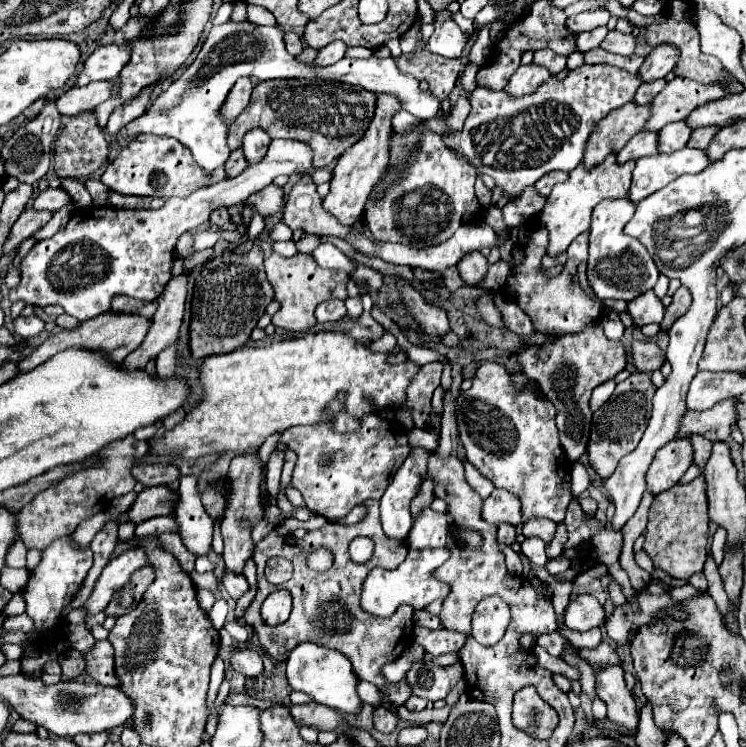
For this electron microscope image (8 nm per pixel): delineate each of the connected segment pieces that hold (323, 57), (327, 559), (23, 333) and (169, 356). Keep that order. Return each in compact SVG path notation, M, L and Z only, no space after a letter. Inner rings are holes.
M333 41L333 43L329 43L327 47L323 47L323 49L319 51L315 63L317 63L317 65L323 65L323 67L325 67L325 65L333 65L333 63L337 63L339 59L343 59L345 51L347 51L345 43Z
M317 551L313 557L309 557L309 567L315 571L327 571L331 567L331 555L327 551Z
M35 315L17 317L17 319L13 321L13 325L15 325L15 333L17 333L21 339L35 337L35 335L39 335L39 333L43 331L43 327L45 327L45 323L43 323L39 317L35 317Z
M177 341L173 345L169 345L165 351L161 351L161 355L157 355L157 373L161 377L169 377L175 371L175 355L177 355Z

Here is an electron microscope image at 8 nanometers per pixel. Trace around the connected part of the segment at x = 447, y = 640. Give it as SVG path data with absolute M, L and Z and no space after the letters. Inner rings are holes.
M415 627L413 635L415 635L415 643L421 645L429 655L459 651L463 647L463 643L465 643L463 633L449 631L449 629L431 631L431 629L425 629L425 627Z

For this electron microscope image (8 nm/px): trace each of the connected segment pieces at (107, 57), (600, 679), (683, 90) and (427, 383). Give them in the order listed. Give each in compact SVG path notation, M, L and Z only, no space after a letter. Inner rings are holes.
M101 45L95 53L91 53L85 61L85 69L77 79L77 87L87 85L91 81L115 79L125 63L129 61L129 45Z
M601 667L595 675L597 695L607 703L607 717L628 731L638 729L639 719L635 713L635 701L631 691L625 687L623 669L617 667Z
M675 77L651 101L653 115L647 121L645 129L659 131L667 123L685 119L685 115L689 115L699 105L721 99L725 93L729 93L729 89L723 85L703 85L703 83L695 83L693 79Z
M427 363L421 367L421 371L413 377L409 389L407 389L407 403L405 407L413 409L415 427L425 429L439 429L439 417L431 409L431 395L439 387L443 363Z

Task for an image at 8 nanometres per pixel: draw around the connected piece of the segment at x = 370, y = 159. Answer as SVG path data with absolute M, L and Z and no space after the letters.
M379 95L377 97L377 109L375 109L375 117L369 125L369 129L365 131L365 135L359 139L359 143L355 143L353 147L349 147L349 151L345 151L341 155L341 159L337 161L335 169L333 169L333 177L331 177L331 189L327 193L327 197L323 199L323 207L339 219L341 225L353 225L359 215L363 213L363 205L373 189L373 185L381 179L381 175L387 171L389 159L391 159L391 151L389 151L389 137L393 137L393 125L391 125L391 117L401 109L401 101L395 95Z

